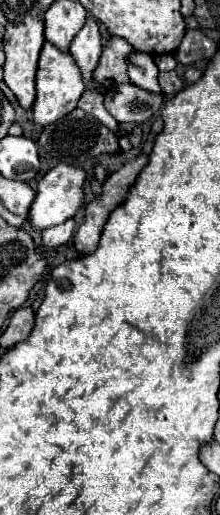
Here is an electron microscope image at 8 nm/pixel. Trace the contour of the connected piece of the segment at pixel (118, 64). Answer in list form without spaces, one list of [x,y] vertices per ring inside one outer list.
[[[112,36],[108,46],[102,50],[100,56],[100,66],[96,68],[96,82],[100,82],[102,86],[110,86],[114,82],[130,82],[128,80],[128,70],[126,70],[126,56],[134,52],[134,48],[124,42],[124,38],[116,38]]]

